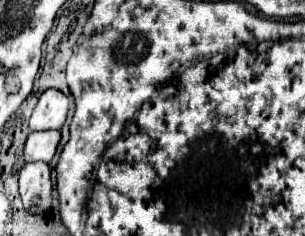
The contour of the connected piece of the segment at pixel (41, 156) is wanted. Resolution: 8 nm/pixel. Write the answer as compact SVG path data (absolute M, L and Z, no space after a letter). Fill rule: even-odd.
M36 131L36 133L28 133L26 147L24 147L24 159L28 163L32 163L32 161L50 163L50 159L56 153L58 143L60 143L60 131Z

